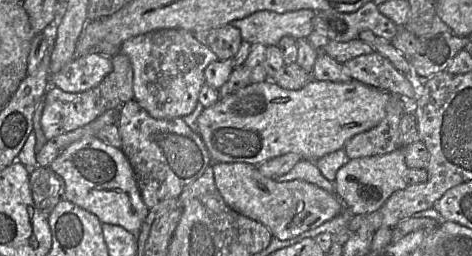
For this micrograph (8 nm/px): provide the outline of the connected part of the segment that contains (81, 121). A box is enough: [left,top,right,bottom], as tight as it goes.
[40,84,108,140]

